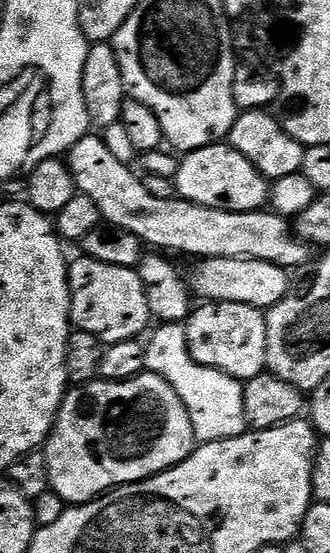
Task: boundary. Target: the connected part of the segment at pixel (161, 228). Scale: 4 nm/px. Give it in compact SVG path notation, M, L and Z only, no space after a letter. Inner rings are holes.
M89 133L66 152L66 162L70 173L76 182L76 190L79 194L90 197L94 205L98 205L101 220L113 227L121 227L130 233L134 233L140 242L152 249L159 249L164 253L177 251L180 255L196 255L197 260L217 259L218 257L234 257L235 259L261 259L270 261L285 269L300 267L307 264L309 244L302 239L297 239L296 232L290 226L285 216L277 215L271 209L258 211L223 211L222 209L210 209L197 203L190 203L186 199L163 199L154 197L150 189L146 189L143 178L132 172L133 168L121 163L106 147L106 141L99 134Z

